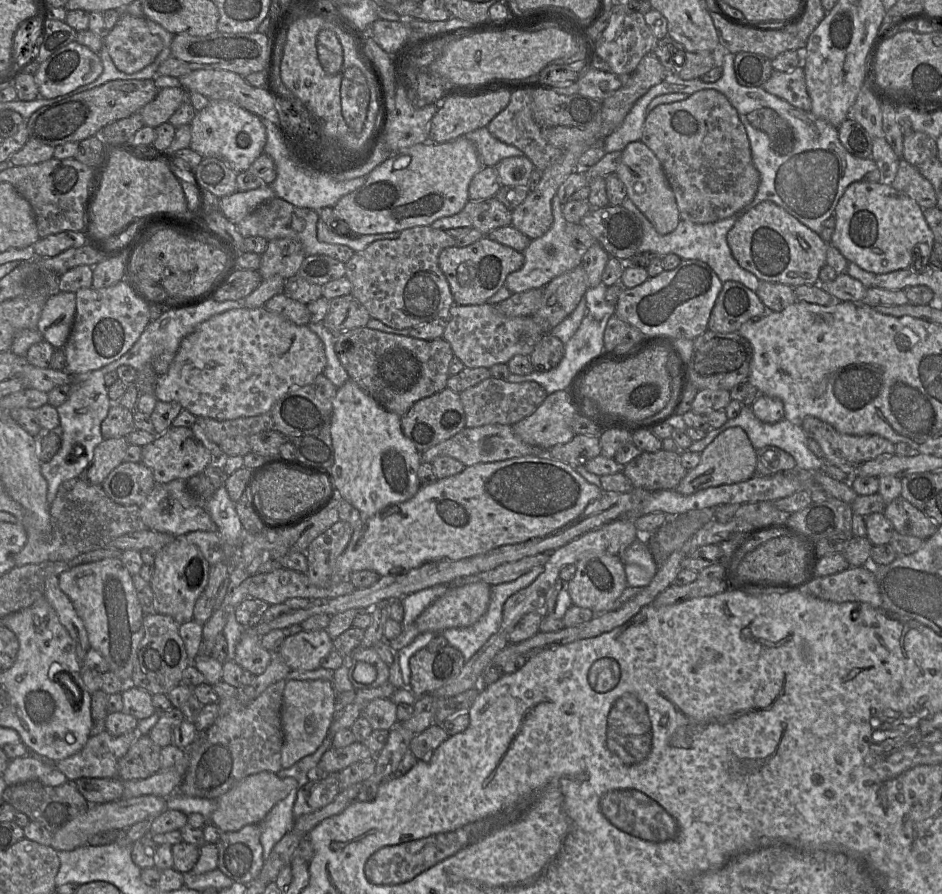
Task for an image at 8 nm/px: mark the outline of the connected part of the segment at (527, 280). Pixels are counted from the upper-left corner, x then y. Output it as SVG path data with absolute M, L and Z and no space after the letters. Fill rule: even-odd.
M557 194L552 198L553 223L549 230L542 236L531 240L529 245L524 249L523 254L525 262L523 266L514 272L508 274L505 280L505 286L513 293L519 293L534 288L542 288L553 278L581 265L582 252L578 250L570 241L566 233L567 221L563 216L563 205ZM546 246L554 246L554 254L546 252Z

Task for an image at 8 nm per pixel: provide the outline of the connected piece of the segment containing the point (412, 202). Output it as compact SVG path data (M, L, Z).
M464 136L445 143L419 143L392 153L369 173L361 187L340 198L334 205L333 212L338 220L347 224L350 233L359 235L401 232L416 226L431 226L437 219L463 210L469 201L469 184L481 168L475 144Z

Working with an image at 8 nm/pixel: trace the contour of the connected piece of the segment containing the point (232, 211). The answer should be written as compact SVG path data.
M270 185L239 192L219 199L220 212L231 222L237 224L253 212L261 203L276 197Z

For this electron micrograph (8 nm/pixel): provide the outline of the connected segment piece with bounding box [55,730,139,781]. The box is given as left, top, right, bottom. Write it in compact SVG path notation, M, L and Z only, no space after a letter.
M106 730L90 736L81 751L55 762L55 767L68 780L79 778L119 779L119 760L138 737L137 730L112 736Z

